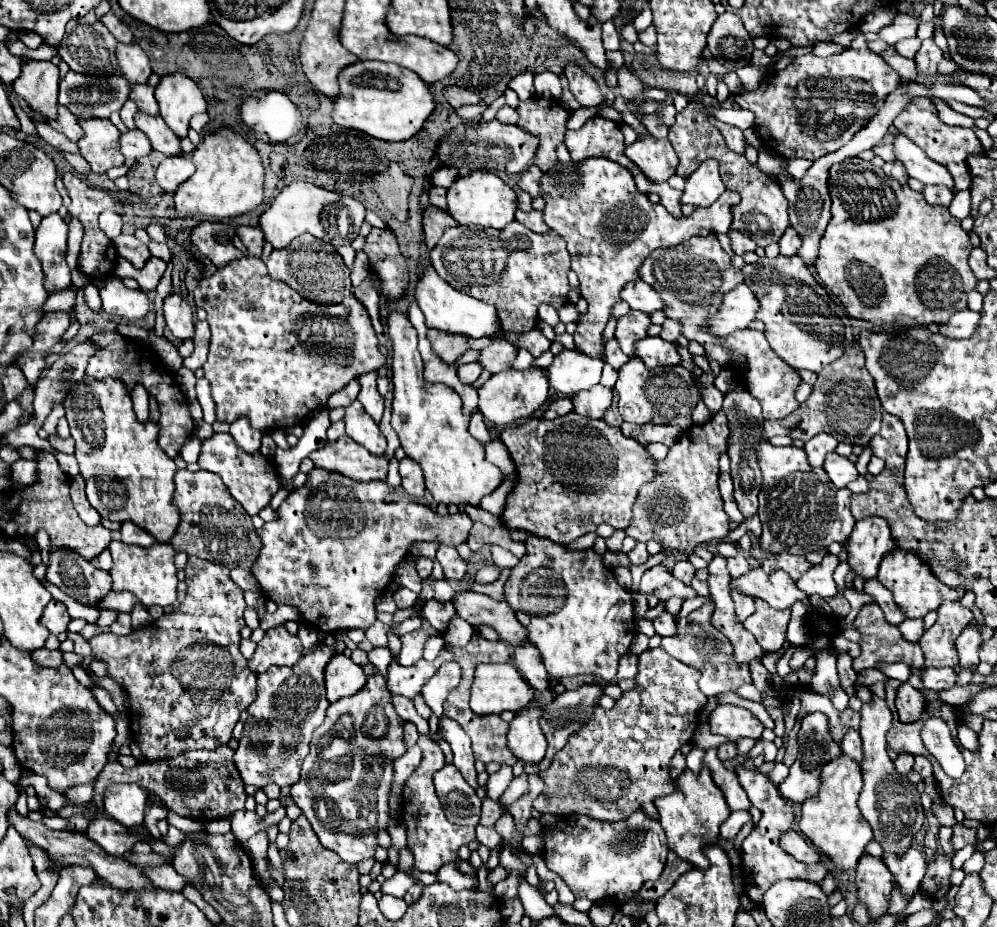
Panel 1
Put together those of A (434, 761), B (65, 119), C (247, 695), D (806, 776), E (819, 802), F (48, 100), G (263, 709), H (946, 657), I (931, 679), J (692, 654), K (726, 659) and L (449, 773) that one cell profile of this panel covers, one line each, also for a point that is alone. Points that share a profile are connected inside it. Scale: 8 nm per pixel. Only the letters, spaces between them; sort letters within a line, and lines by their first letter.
A
B
C
D
E
F
G
H
I
J K
L

